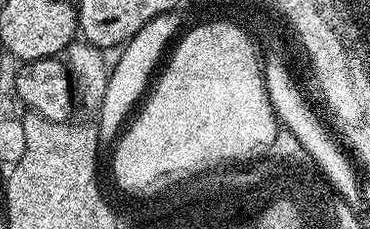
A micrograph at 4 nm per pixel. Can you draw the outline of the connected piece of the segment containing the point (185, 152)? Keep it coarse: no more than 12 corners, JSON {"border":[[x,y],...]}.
{"border":[[232,20],[175,43],[117,187],[263,159],[278,119]]}

